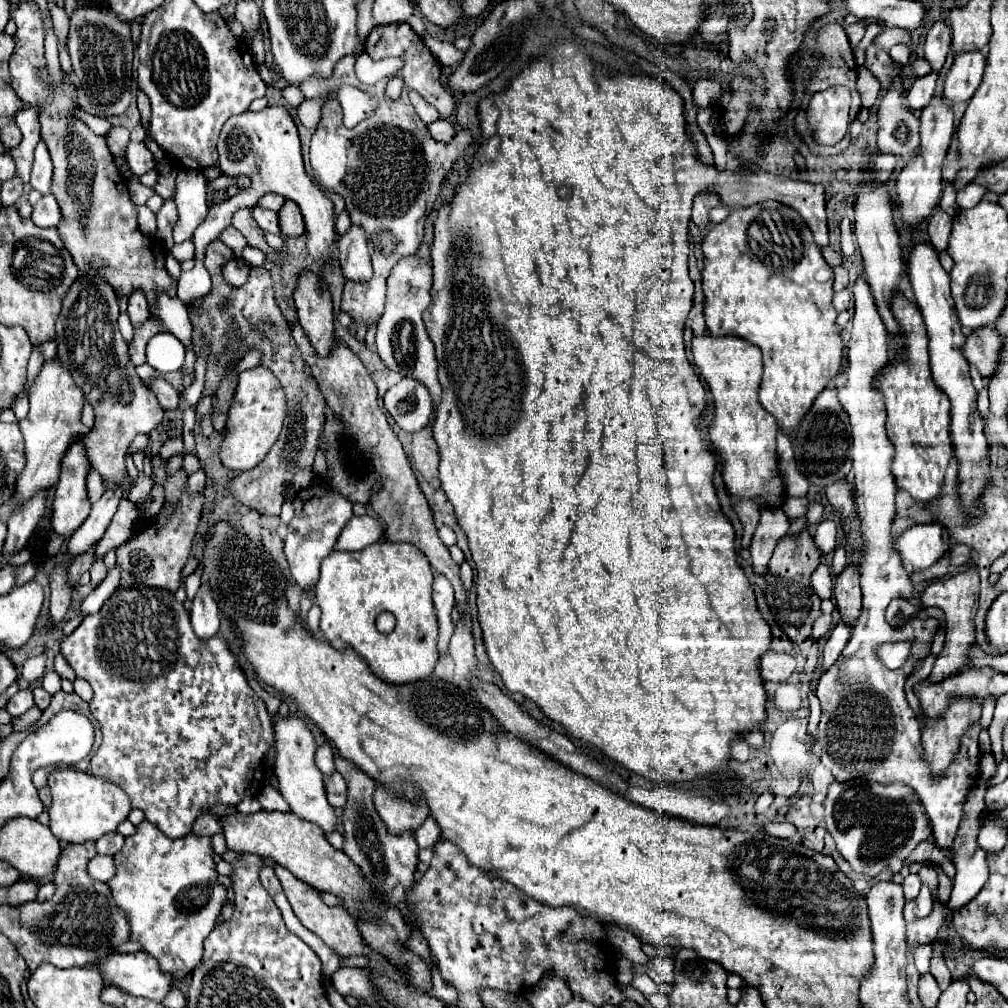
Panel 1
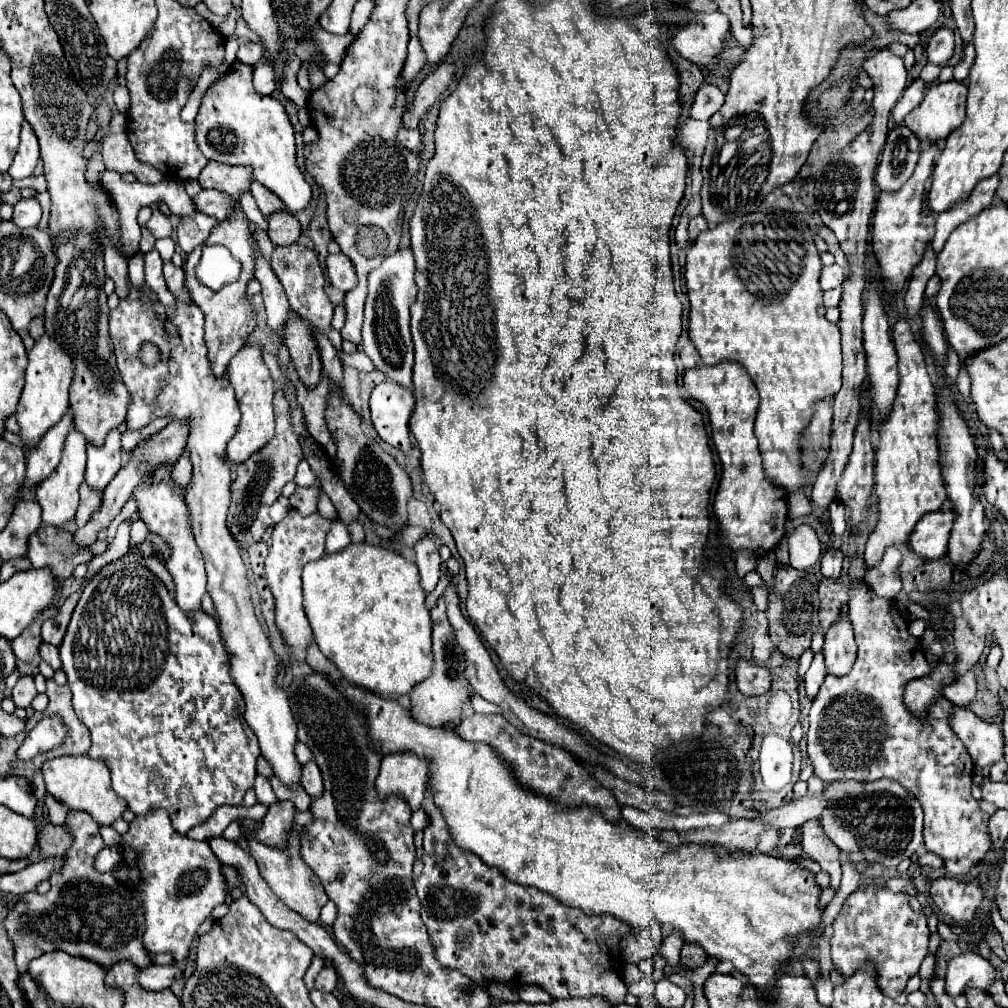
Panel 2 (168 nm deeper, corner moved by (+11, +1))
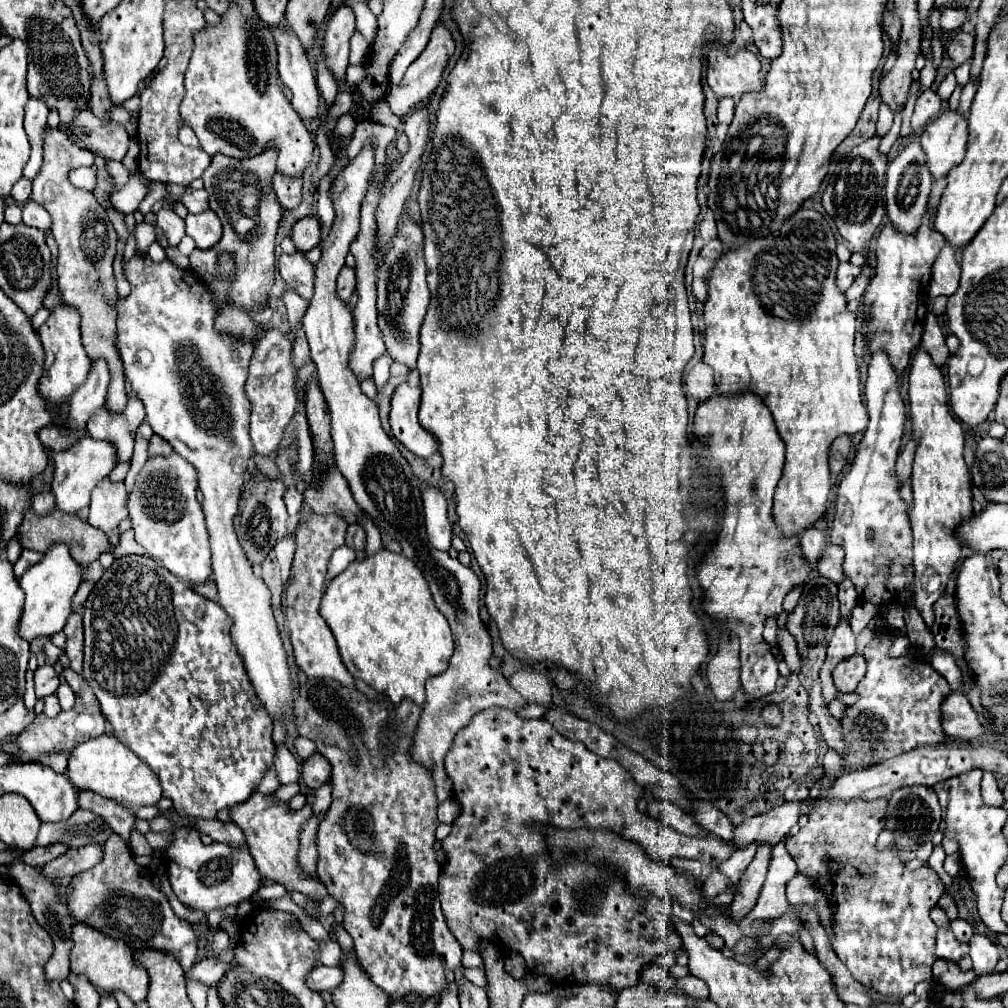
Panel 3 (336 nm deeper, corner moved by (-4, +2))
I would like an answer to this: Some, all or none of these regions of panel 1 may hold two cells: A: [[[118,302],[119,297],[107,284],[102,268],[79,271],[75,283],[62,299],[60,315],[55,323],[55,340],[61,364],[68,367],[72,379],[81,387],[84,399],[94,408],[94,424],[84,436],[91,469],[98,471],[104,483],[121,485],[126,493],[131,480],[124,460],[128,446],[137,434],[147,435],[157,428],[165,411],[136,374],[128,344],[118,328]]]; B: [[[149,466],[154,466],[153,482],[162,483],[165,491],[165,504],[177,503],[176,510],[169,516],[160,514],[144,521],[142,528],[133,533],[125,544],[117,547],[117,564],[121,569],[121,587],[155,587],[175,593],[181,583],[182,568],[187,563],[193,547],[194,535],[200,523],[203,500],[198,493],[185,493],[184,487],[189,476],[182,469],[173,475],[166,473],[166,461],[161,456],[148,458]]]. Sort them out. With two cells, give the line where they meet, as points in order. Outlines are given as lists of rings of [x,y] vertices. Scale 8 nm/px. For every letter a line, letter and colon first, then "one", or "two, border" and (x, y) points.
A: one
B: one

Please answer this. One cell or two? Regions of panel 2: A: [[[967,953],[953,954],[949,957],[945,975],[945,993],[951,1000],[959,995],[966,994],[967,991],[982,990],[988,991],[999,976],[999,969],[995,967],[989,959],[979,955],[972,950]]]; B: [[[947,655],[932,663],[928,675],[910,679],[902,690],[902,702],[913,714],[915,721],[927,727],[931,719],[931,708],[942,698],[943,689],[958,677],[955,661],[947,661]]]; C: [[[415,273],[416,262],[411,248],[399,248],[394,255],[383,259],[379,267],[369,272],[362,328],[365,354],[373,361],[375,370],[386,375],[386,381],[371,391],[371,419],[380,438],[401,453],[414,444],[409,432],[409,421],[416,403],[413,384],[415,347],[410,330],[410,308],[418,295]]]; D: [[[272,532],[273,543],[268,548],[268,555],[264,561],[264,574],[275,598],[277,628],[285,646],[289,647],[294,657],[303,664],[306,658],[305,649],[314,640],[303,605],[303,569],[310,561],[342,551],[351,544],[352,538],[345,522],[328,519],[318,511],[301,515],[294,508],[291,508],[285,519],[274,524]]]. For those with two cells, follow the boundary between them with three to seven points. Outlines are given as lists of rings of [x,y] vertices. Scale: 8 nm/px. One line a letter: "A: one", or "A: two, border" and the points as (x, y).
A: one
B: one
C: two, border (386, 380), (393, 380), (413, 390)
D: two, border (333, 520), (325, 538), (326, 553)

